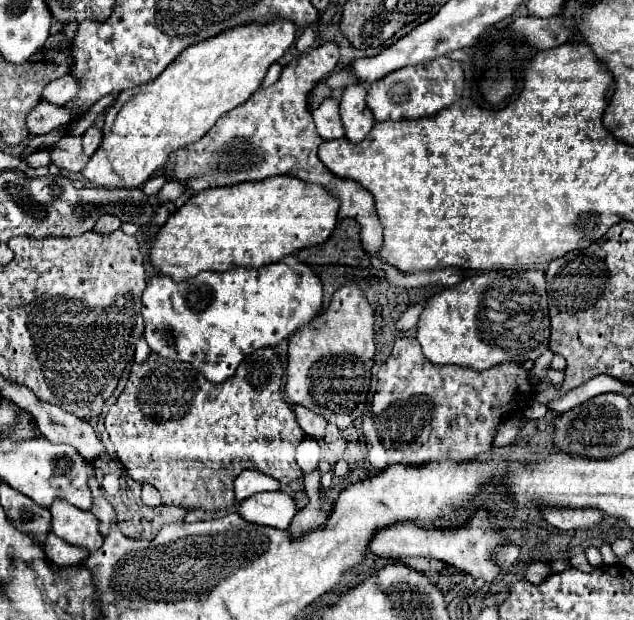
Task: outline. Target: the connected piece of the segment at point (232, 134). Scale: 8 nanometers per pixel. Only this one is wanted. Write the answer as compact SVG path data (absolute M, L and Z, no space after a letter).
M325 42L317 48L311 48L307 52L307 56L291 60L287 66L283 66L281 76L273 86L259 88L247 102L239 104L237 108L233 108L225 116L221 116L219 122L201 140L197 140L195 144L189 144L187 148L181 148L181 152L175 152L175 156L171 156L171 160L167 162L165 172L171 178L185 182L187 188L193 192L201 192L201 190L213 188L213 186L231 186L231 184L239 184L239 182L247 182L247 180L263 180L263 178L273 178L273 176L283 176L283 174L295 176L309 184L321 184L323 188L327 188L327 192L333 198L339 200L339 216L355 218L361 224L363 248L367 252L375 252L381 246L381 224L375 216L371 194L363 186L355 184L353 180L337 178L321 164L321 160L317 158L317 148L323 142L323 138L315 132L315 124L307 110L309 92L315 88L315 84L319 80L323 80L325 76L331 74L337 60L339 60L339 44L337 42Z

